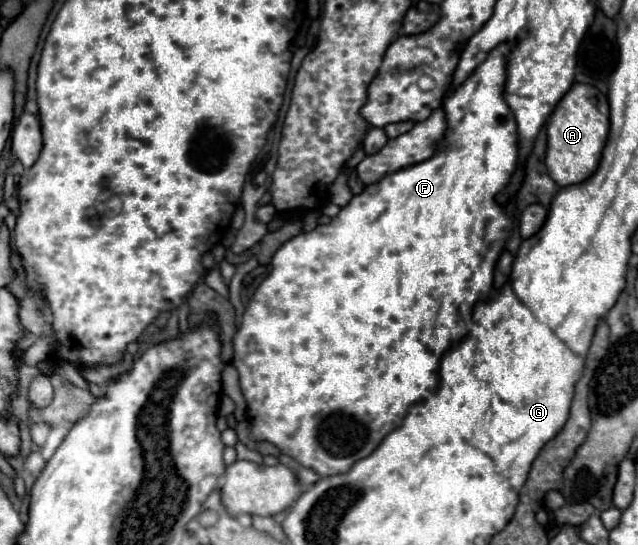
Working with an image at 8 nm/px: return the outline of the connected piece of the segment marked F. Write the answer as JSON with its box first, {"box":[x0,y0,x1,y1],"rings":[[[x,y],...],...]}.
{"box":[231,44,517,476],"rings":[[[511,44],[497,46],[487,60],[469,76],[469,80],[457,86],[445,100],[443,110],[447,114],[447,134],[443,142],[437,146],[437,152],[415,166],[403,168],[395,174],[385,176],[381,182],[371,184],[363,190],[363,194],[355,196],[329,224],[317,226],[313,232],[301,232],[295,238],[287,240],[273,254],[273,270],[261,282],[251,302],[245,308],[241,326],[233,336],[233,360],[231,364],[239,372],[239,384],[243,390],[245,384],[245,402],[247,402],[247,420],[251,428],[251,438],[255,442],[267,440],[275,444],[283,454],[295,458],[301,466],[315,470],[319,476],[335,476],[345,474],[359,458],[365,458],[379,446],[379,442],[395,430],[407,416],[425,414],[433,406],[433,394],[439,384],[439,362],[441,356],[449,350],[455,340],[461,340],[467,334],[465,320],[471,318],[473,304],[491,294],[493,288],[493,266],[511,234],[511,206],[501,208],[495,204],[495,194],[499,194],[511,174],[517,170],[517,126],[515,118],[503,100],[503,84],[505,84],[505,68],[507,54]]]}

